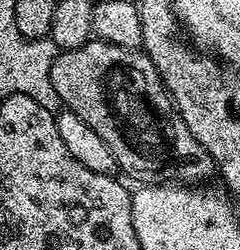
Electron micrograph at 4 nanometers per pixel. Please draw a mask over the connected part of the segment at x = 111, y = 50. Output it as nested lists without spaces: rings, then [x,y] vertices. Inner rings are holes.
[[[92,40],[81,44],[81,48],[59,50],[53,60],[51,83],[60,103],[77,116],[81,116],[81,120],[85,120],[85,124],[89,124],[89,128],[93,128],[93,132],[97,132],[97,136],[101,136],[101,140],[109,144],[109,149],[113,151],[115,157],[116,167],[120,171],[124,170],[132,180],[138,180],[140,176],[153,176],[159,170],[163,170],[163,166],[167,164],[167,156],[169,156],[169,180],[182,180],[187,184],[195,184],[198,183],[198,178],[207,178],[216,169],[215,161],[208,156],[205,148],[201,148],[201,144],[197,144],[193,132],[181,126],[179,124],[181,120],[175,120],[178,113],[175,108],[167,108],[170,102],[165,102],[165,96],[163,100],[159,100],[157,96],[159,92],[153,92],[151,96],[149,92],[145,92],[145,90],[161,89],[163,81],[153,60],[149,60],[149,56],[143,53],[142,49],[126,50],[117,48],[117,44]],[[167,138],[175,140],[175,146],[169,148],[169,154],[167,154]]]

